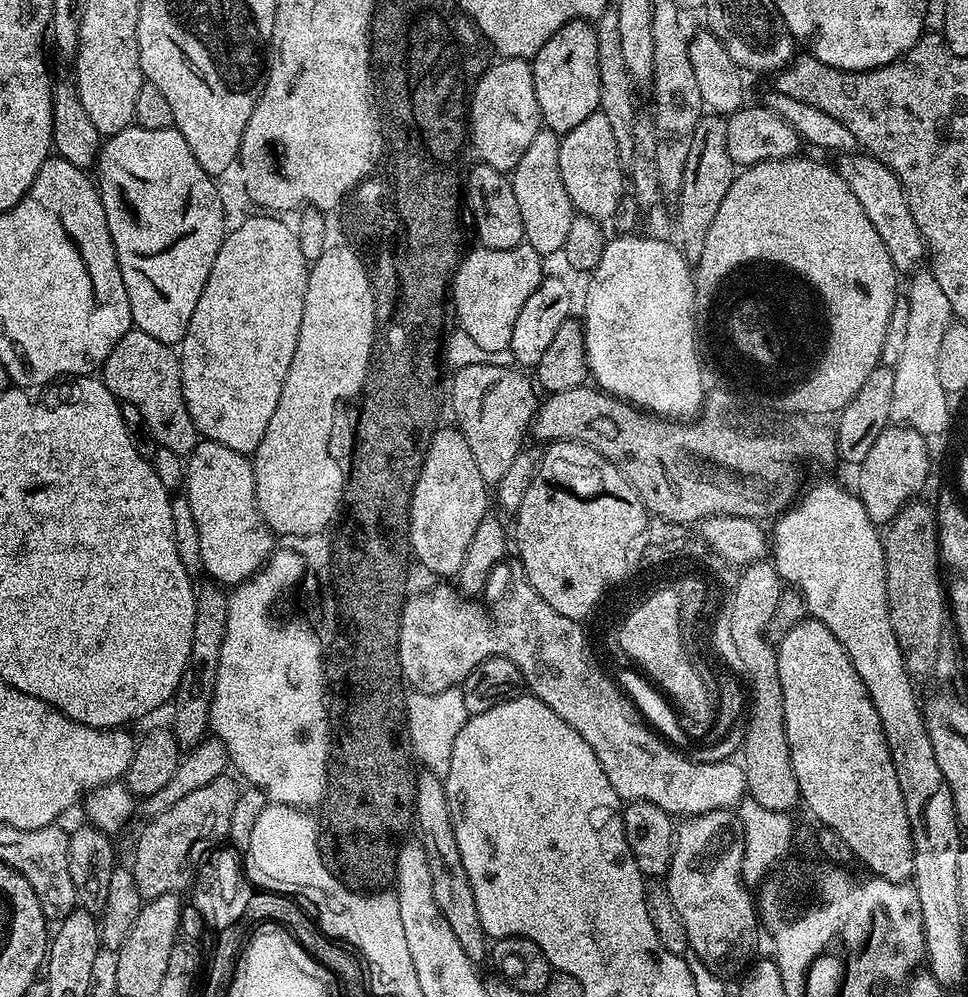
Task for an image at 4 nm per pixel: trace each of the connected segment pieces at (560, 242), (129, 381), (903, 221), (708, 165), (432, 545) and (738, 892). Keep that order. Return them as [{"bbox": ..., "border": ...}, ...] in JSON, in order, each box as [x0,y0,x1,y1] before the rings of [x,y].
[{"bbox":[510,127,574,258],"border":[[[541,127],[530,142],[526,154],[518,158],[518,166],[510,173],[514,198],[518,198],[518,211],[522,213],[522,230],[526,243],[540,252],[541,257],[549,258],[563,249],[566,233],[570,231],[570,222],[574,209],[566,186],[562,186],[562,170],[558,170],[558,150],[561,133],[551,132]]]},{"bbox":[102,330,198,458],"border":[[[139,330],[127,332],[118,346],[110,350],[102,369],[102,379],[117,400],[136,407],[137,414],[144,419],[149,434],[157,440],[155,443],[159,447],[174,450],[174,454],[181,458],[194,450],[198,433],[182,394],[180,362],[169,345]]]},{"bbox":[838,151,926,273],"border":[[[859,151],[845,152],[839,160],[838,171],[842,182],[846,182],[854,198],[862,202],[862,210],[866,210],[874,230],[878,230],[897,273],[915,273],[923,265],[920,263],[925,263],[926,249],[922,234],[914,222],[914,214],[910,214],[908,209],[908,200],[904,196],[904,187],[901,186],[899,178],[883,162]]]},{"bbox":[674,115,738,262],"border":[[[701,115],[694,138],[690,141],[690,154],[686,154],[686,170],[682,174],[680,195],[674,207],[674,228],[678,238],[680,234],[679,247],[692,262],[699,260],[702,242],[706,242],[706,230],[710,230],[710,222],[714,222],[714,214],[718,214],[718,206],[722,198],[726,198],[726,190],[730,190],[738,171],[737,165],[732,163],[730,152],[726,150],[727,125],[728,121],[723,115]]]},{"bbox":[408,432,490,578],"border":[[[443,432],[436,437],[428,464],[425,464],[424,475],[421,476],[416,498],[412,501],[410,522],[408,523],[408,543],[413,557],[416,556],[419,567],[432,572],[436,578],[455,577],[466,558],[466,550],[470,550],[470,542],[474,538],[474,530],[478,530],[478,522],[489,515],[490,488],[485,484],[482,474],[478,474],[478,466],[474,462],[474,454],[470,454],[470,446],[466,446],[466,438],[456,436],[453,432]]]},{"bbox":[666,808,762,974],"border":[[[723,808],[707,812],[701,816],[689,816],[684,824],[675,829],[672,846],[672,861],[666,873],[666,887],[670,894],[670,902],[674,902],[674,910],[682,918],[682,926],[686,926],[688,946],[699,963],[712,969],[717,974],[724,972],[739,973],[757,955],[756,939],[762,936],[758,927],[758,908],[749,885],[742,876],[742,850],[744,835],[739,815],[735,811]]]}]

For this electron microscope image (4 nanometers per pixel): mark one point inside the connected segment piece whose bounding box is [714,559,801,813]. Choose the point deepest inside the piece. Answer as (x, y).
(769, 779)

